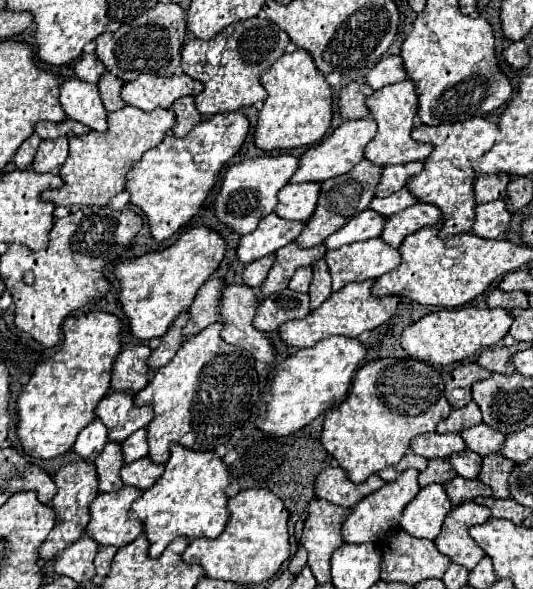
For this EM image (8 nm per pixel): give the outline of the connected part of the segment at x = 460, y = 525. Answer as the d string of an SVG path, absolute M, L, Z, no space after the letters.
M473 501L453 507L449 517L445 517L441 533L433 541L435 547L453 563L463 565L465 569L471 571L485 557L485 551L469 537L469 527L485 523L489 517L491 517L489 509Z

